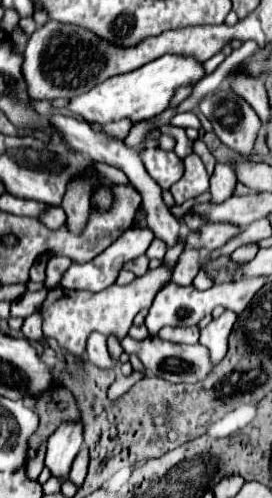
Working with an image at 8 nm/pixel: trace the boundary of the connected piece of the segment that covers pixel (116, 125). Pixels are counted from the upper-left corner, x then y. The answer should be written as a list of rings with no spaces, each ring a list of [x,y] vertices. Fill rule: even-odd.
[[[114,121],[112,125],[104,127],[104,133],[114,139],[126,139],[132,129],[132,121]]]

